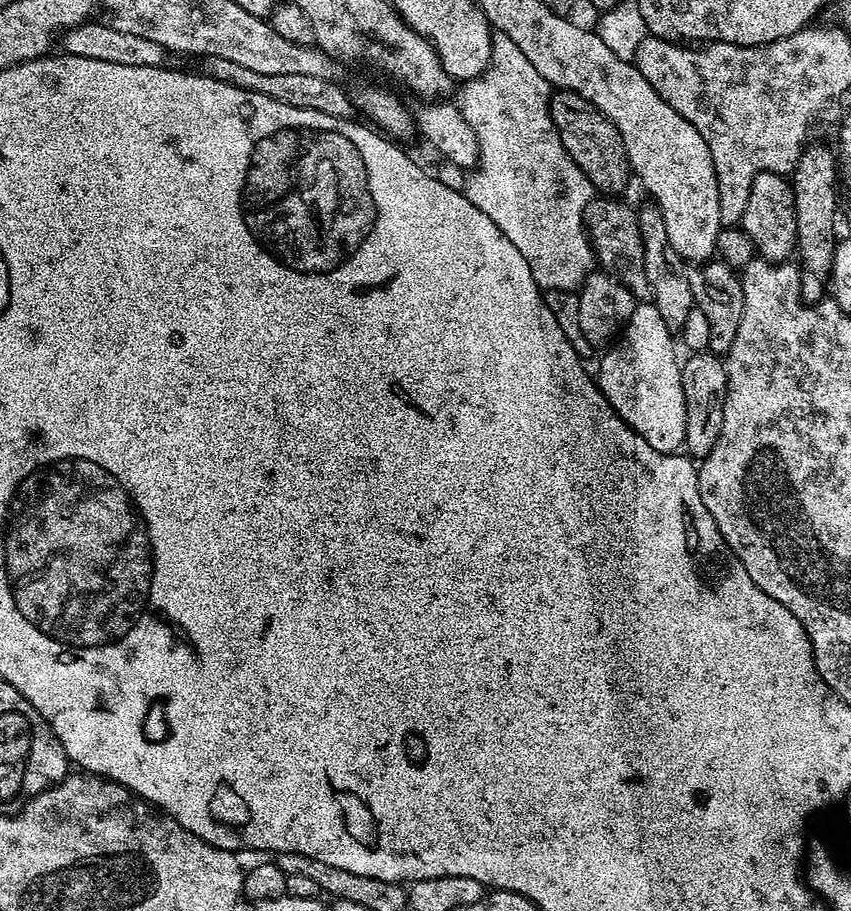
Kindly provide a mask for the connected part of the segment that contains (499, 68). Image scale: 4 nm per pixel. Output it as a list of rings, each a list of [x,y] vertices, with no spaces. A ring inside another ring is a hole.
[[[493,31],[488,69],[478,78],[463,81],[462,88],[464,93],[458,104],[466,122],[470,122],[470,130],[474,130],[478,153],[478,167],[469,175],[473,176],[468,185],[463,185],[464,195],[502,230],[502,234],[506,234],[506,238],[510,238],[510,242],[514,242],[541,290],[548,294],[575,293],[594,268],[592,241],[584,227],[584,211],[594,199],[594,189],[586,174],[582,174],[570,154],[566,154],[566,146],[562,146],[562,138],[558,130],[554,130],[548,109],[550,86],[506,34]]]

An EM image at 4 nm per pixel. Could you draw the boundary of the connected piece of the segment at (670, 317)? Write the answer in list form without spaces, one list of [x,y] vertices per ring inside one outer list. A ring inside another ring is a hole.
[[[655,203],[639,205],[636,217],[642,234],[642,250],[646,262],[646,282],[650,282],[652,294],[650,302],[662,314],[662,322],[666,322],[666,330],[679,334],[686,326],[686,318],[693,308],[692,291],[690,290],[689,269],[686,261],[679,256],[678,250],[670,246],[670,237],[666,235],[666,222],[662,218]]]

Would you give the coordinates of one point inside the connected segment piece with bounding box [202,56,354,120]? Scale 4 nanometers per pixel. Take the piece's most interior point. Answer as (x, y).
(303, 91)

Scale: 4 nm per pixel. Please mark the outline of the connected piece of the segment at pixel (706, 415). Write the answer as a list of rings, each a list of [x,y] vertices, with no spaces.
[[[715,352],[691,353],[680,365],[682,394],[686,402],[686,434],[684,448],[693,461],[704,460],[714,450],[722,430],[722,414],[728,389],[728,369],[725,361]]]

